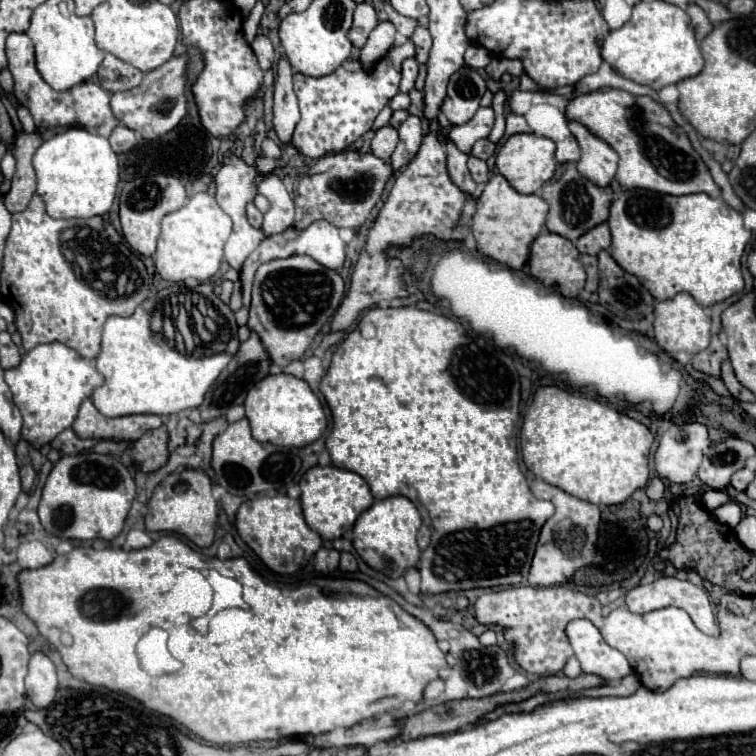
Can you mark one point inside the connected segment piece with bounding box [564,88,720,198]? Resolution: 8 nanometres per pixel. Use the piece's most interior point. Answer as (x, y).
(655, 154)

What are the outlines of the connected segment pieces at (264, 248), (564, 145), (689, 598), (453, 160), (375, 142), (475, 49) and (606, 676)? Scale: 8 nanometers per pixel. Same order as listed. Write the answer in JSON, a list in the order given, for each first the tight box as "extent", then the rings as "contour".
[{"extent":[240,220,344,308],"contour":[[[318,220],[318,222],[312,222],[306,230],[296,230],[296,228],[288,228],[286,232],[280,232],[280,234],[272,234],[272,236],[266,236],[260,246],[246,258],[242,270],[240,270],[240,282],[242,282],[242,302],[244,306],[248,308],[250,306],[250,288],[252,288],[252,278],[254,278],[254,272],[260,264],[264,262],[270,262],[270,260],[276,260],[276,258],[290,258],[290,256],[296,256],[296,254],[306,254],[310,256],[312,260],[320,262],[322,266],[328,266],[332,270],[340,270],[342,264],[344,264],[344,242],[340,240],[338,236],[338,228],[332,226],[330,222],[326,220]]]},{"extent":[556,136,580,164],"contour":[[[568,136],[566,140],[558,142],[558,150],[556,150],[556,162],[564,164],[564,162],[578,162],[580,158],[580,148],[574,136]]]},{"extent":[626,576,718,636],"contour":[[[662,576],[658,580],[654,580],[652,584],[644,584],[644,586],[636,586],[632,588],[628,594],[626,594],[626,606],[630,612],[634,614],[646,614],[646,612],[652,612],[652,610],[658,610],[658,608],[666,608],[666,606],[676,606],[676,608],[682,608],[690,614],[690,618],[694,620],[694,624],[704,632],[704,634],[710,634],[710,636],[718,636],[718,624],[716,624],[716,618],[714,618],[714,612],[712,612],[712,606],[710,606],[710,600],[708,600],[708,592],[704,588],[698,588],[686,580],[678,580],[674,576]]]},{"extent":[446,142,476,198],"contour":[[[446,142],[446,154],[448,154],[448,174],[452,178],[452,182],[464,190],[470,198],[474,198],[476,192],[476,182],[472,180],[466,162],[468,162],[468,154],[460,152],[452,142]]]},{"extent":[370,126,398,160],"contour":[[[384,126],[374,134],[370,148],[372,148],[372,154],[376,154],[378,158],[388,160],[396,144],[398,144],[398,132],[392,126]]]},{"extent":[464,44,490,68],"contour":[[[470,44],[466,54],[464,54],[464,62],[470,66],[470,68],[484,68],[490,64],[490,54],[488,50],[484,50],[482,46],[476,46],[476,44]]]},{"extent":[566,620,632,684],"contour":[[[588,620],[568,622],[566,636],[574,648],[576,658],[582,664],[582,672],[596,674],[608,684],[632,674],[632,668],[624,654],[608,646],[600,630],[592,622]]]}]

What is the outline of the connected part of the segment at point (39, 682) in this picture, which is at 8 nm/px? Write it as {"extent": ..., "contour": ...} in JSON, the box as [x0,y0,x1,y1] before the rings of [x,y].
{"extent":[26,652,58,708],"contour":[[[32,652],[26,676],[26,692],[30,702],[36,708],[46,708],[52,704],[56,690],[58,690],[56,666],[44,652]]]}

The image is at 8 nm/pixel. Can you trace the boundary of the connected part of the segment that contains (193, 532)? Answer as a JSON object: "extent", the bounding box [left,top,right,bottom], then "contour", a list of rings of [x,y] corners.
{"extent":[146,470,218,548],"contour":[[[182,470],[166,476],[154,490],[148,502],[146,530],[176,532],[192,540],[198,548],[208,548],[214,542],[218,522],[218,502],[212,496],[212,482],[202,470]]]}

